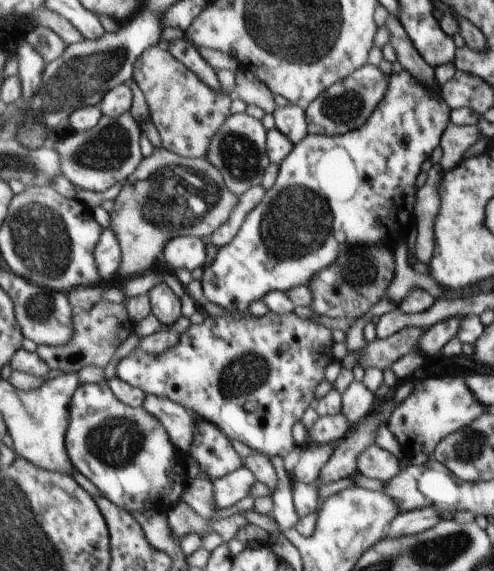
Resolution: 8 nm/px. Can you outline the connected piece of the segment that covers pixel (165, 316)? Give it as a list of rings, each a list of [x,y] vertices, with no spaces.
[[[167,283],[155,285],[148,293],[152,306],[152,313],[165,326],[171,327],[182,316],[180,298],[173,293]]]

